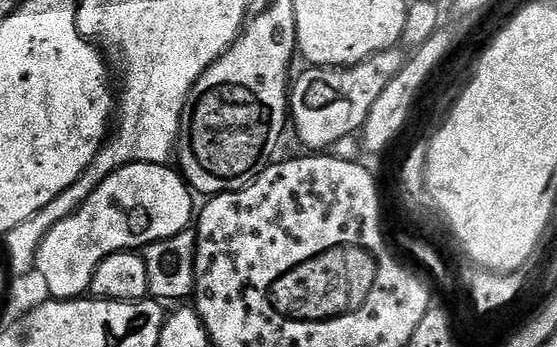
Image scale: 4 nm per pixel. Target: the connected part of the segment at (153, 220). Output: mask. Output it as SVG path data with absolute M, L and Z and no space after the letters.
M127 163L125 167L118 168L114 173L110 173L110 177L106 177L106 181L102 181L102 185L98 185L98 189L94 189L94 193L90 193L90 197L86 197L86 201L81 207L75 211L70 217L66 217L66 221L58 221L58 225L54 225L54 229L50 229L50 233L46 233L46 237L42 241L42 245L38 249L38 257L36 258L35 274L44 278L44 283L48 286L48 295L53 299L78 299L81 298L91 288L92 278L94 277L94 269L98 269L98 265L106 257L110 257L119 251L136 251L149 247L152 243L162 241L166 237L174 237L178 233L189 230L190 224L194 219L194 207L192 211L193 192L187 183L184 182L184 176L179 170L173 169L171 166L162 163Z

